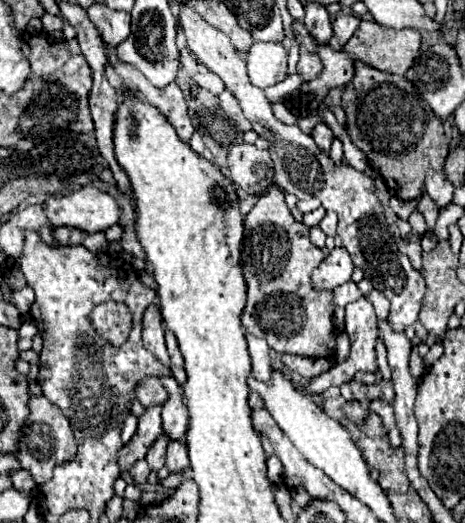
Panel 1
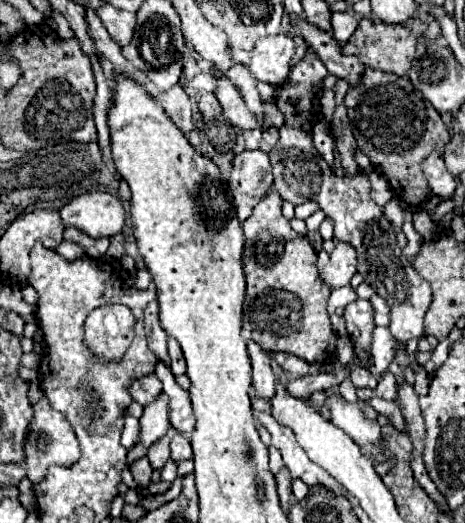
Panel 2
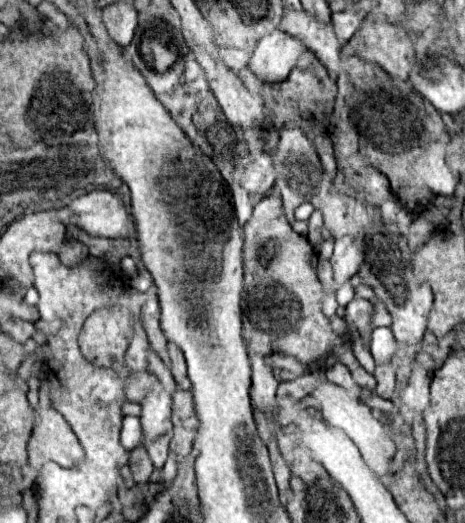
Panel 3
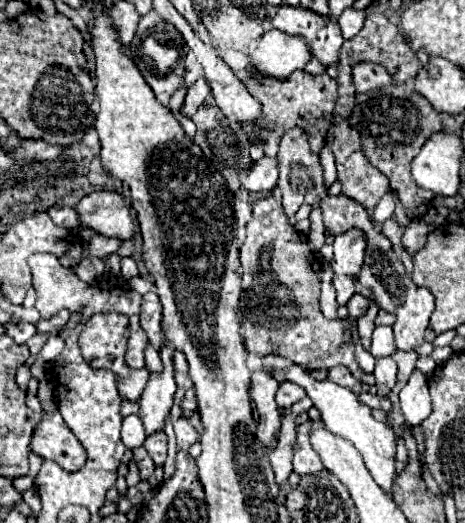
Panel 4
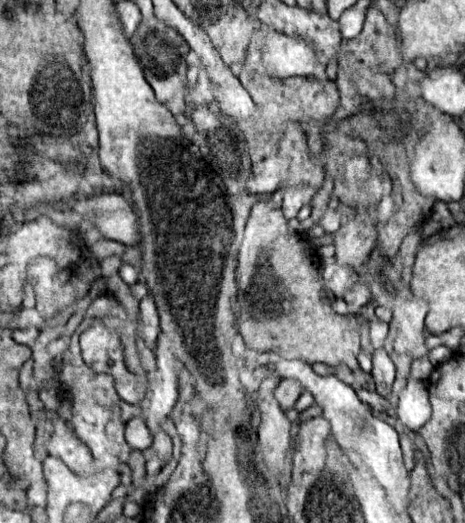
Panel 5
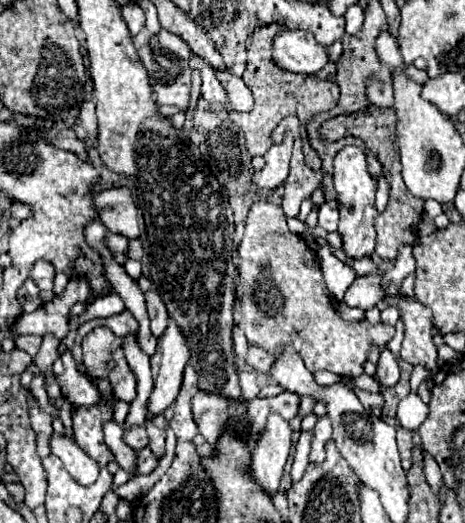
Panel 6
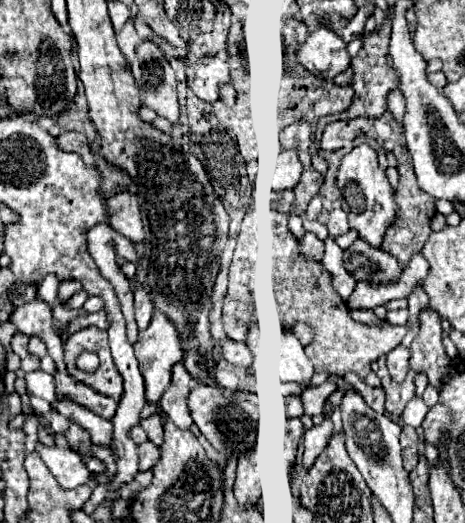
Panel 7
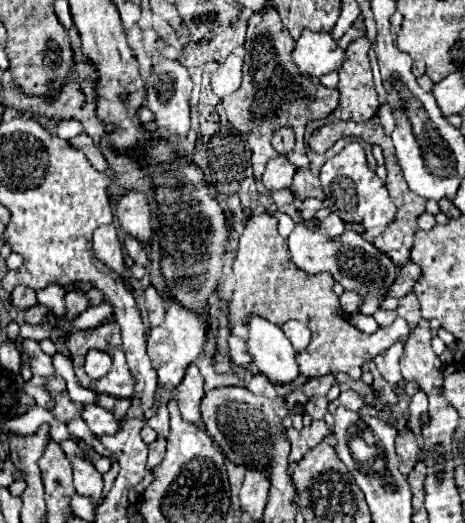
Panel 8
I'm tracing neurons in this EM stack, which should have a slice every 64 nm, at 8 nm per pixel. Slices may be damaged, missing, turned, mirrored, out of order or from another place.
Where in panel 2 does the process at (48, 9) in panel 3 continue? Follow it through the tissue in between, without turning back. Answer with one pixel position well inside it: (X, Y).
(64, 31)

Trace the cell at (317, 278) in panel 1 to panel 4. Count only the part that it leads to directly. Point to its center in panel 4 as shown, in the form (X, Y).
(350, 249)

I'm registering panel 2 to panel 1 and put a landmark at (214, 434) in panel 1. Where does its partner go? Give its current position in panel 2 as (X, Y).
(216, 434)

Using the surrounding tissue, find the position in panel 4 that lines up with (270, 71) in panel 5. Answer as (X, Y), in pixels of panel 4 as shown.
(271, 69)

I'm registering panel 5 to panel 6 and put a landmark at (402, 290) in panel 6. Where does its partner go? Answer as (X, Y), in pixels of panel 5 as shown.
(399, 289)

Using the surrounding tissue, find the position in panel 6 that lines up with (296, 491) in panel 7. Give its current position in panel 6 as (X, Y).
(283, 498)

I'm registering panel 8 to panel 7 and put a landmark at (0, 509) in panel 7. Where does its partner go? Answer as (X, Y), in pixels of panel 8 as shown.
(15, 509)

